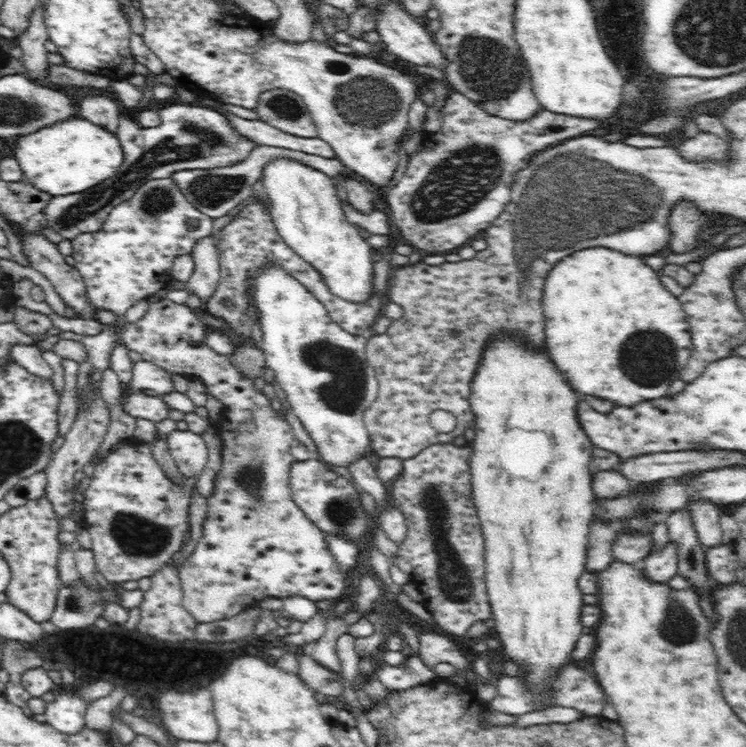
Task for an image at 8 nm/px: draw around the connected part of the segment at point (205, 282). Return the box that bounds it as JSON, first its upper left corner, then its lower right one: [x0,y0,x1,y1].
[187,236,220,302]

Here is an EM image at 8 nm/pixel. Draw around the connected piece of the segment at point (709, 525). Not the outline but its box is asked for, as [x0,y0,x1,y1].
[687,500,725,548]

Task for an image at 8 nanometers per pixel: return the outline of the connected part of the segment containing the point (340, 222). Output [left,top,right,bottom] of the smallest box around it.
[261,157,387,304]

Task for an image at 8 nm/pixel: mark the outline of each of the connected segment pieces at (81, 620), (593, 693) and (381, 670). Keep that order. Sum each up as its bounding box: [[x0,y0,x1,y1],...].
[[51,580,117,631],[552,664,607,717],[376,655,438,690]]

